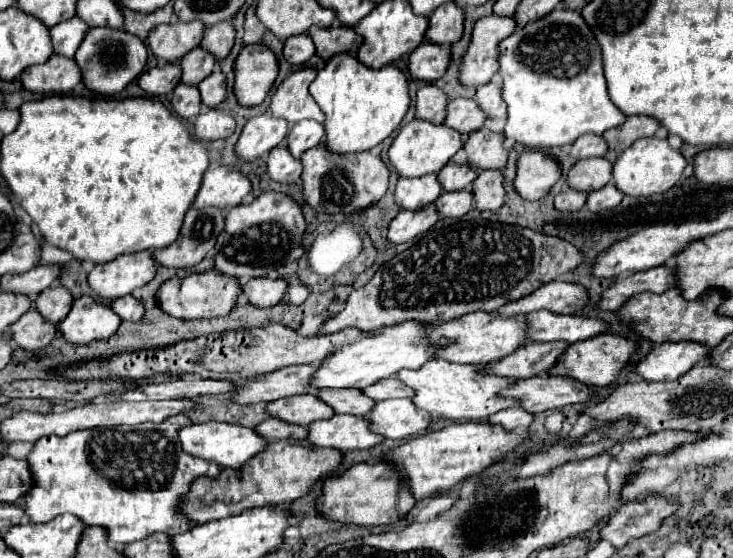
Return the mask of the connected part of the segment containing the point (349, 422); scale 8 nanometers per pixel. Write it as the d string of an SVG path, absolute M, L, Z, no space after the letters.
M332 415L330 419L314 421L308 425L308 441L314 447L332 447L340 453L352 451L350 447L368 449L380 443L384 437L374 435L366 427L364 417L354 415Z

